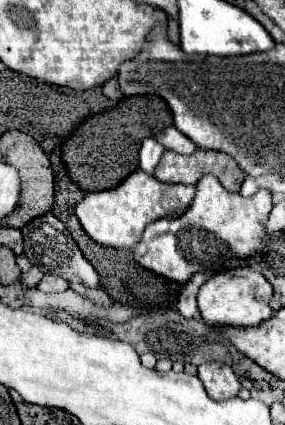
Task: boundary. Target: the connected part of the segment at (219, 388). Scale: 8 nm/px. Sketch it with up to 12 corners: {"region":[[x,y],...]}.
{"region":[[222,362],[198,366],[212,400],[228,400],[240,392],[240,380]]}

